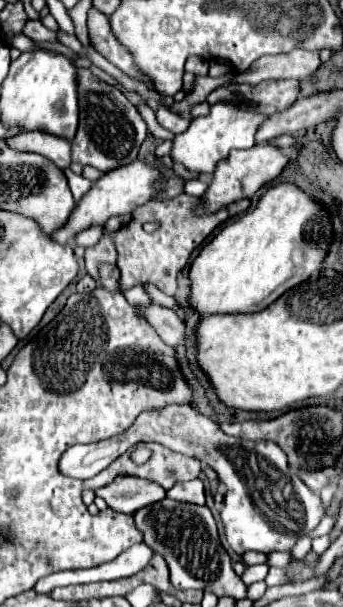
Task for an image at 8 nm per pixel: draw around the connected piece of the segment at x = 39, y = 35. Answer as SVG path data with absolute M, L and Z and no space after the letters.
M28 20L22 32L24 32L28 38L32 38L34 42L40 42L40 40L50 40L50 42L54 42L54 40L56 40L56 34L54 34L52 30L48 30L48 28L44 28L40 20L36 20L36 22Z

